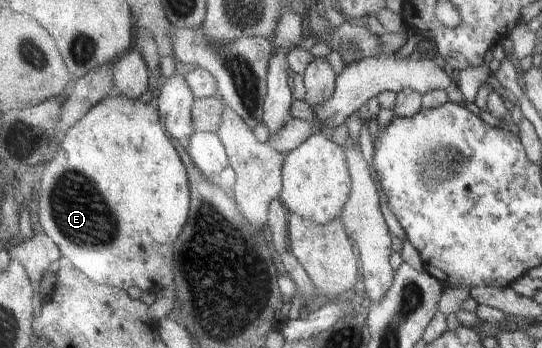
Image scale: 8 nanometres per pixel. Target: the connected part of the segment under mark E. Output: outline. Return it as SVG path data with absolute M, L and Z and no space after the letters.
M110 94L104 101L101 101L88 111L88 115L74 127L70 128L61 141L59 149L54 153L54 157L43 165L41 170L40 184L40 211L39 224L46 235L54 240L63 256L66 256L86 277L100 285L109 285L118 289L128 291L132 288L142 289L142 291L160 291L162 287L174 287L174 241L178 239L180 231L184 229L188 215L190 215L190 205L192 205L191 183L184 165L183 158L180 157L179 150L176 149L162 125L162 118L159 115L158 106L152 103L143 103L142 100L134 99L124 95Z

